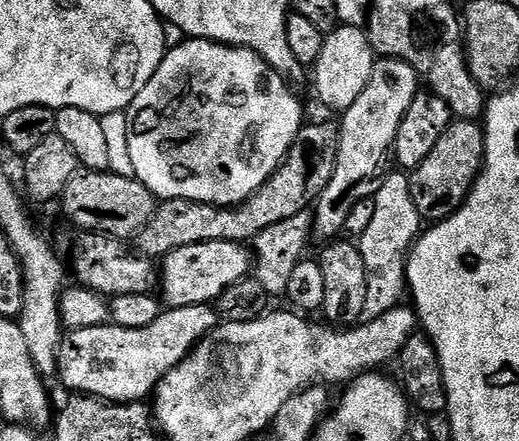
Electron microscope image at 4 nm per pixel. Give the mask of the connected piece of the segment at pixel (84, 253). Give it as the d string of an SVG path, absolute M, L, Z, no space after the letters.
M81 232L76 235L77 243L73 246L73 270L71 266L71 274L73 274L80 285L85 286L89 290L94 290L106 296L128 296L135 293L143 293L152 295L159 286L159 270L155 265L154 259L144 257L132 249L129 250L124 241L119 238L112 238L106 234L95 234L92 232Z

